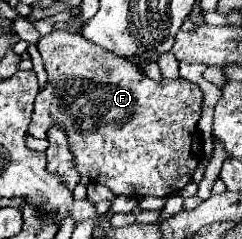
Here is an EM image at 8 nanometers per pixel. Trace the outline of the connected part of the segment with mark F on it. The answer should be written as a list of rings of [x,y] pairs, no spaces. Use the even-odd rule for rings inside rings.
[[[53,31],[37,43],[47,69],[47,85],[37,93],[35,111],[29,125],[33,137],[47,139],[51,125],[65,129],[69,151],[75,157],[75,171],[87,175],[93,183],[109,187],[115,195],[125,197],[167,197],[181,191],[193,177],[195,167],[203,159],[201,141],[197,137],[197,121],[201,115],[203,93],[199,85],[179,77],[153,81],[145,71],[115,53],[107,53],[81,33]]]

